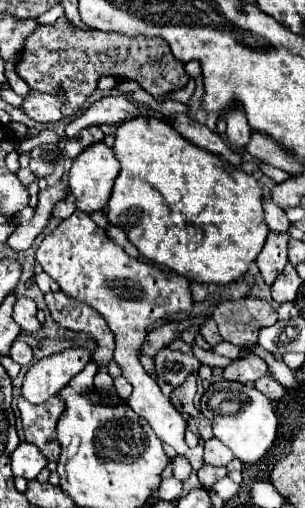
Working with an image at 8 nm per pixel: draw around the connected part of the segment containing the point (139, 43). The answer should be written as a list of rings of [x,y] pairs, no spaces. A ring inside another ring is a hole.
[[[66,18],[56,20],[50,26],[38,26],[26,40],[22,60],[16,66],[16,74],[28,82],[32,90],[56,94],[62,90],[60,108],[64,116],[72,116],[82,110],[88,96],[94,94],[96,84],[102,76],[118,76],[136,80],[156,100],[180,90],[188,84],[184,64],[174,58],[164,38],[126,36],[118,32],[100,32],[92,28],[76,28]],[[76,66],[76,68],[74,68]],[[78,78],[78,80],[74,80]]]

